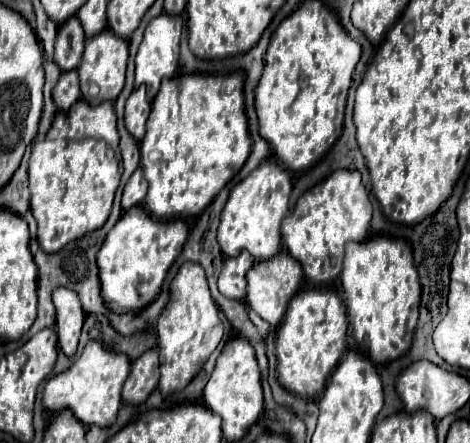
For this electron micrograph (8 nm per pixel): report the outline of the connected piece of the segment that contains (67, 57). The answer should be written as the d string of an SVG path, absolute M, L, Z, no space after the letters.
M69 17L65 23L59 25L55 39L55 63L61 67L61 71L71 71L79 67L83 43L85 33L77 17Z

